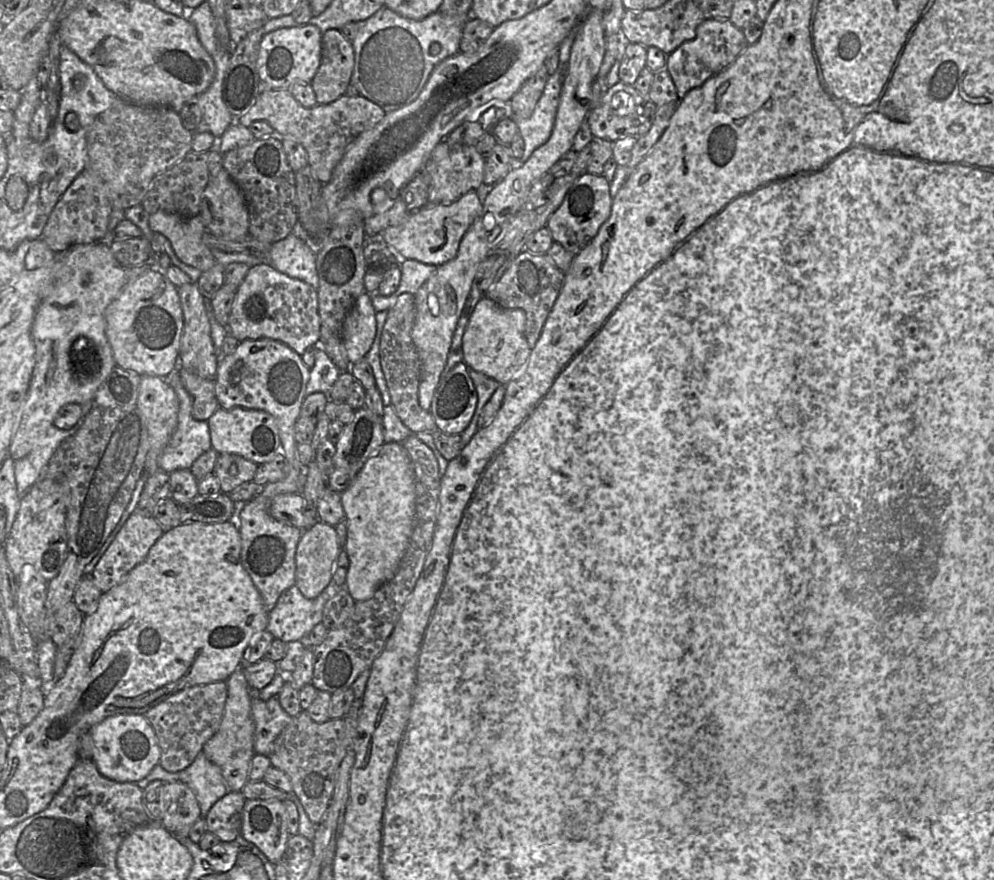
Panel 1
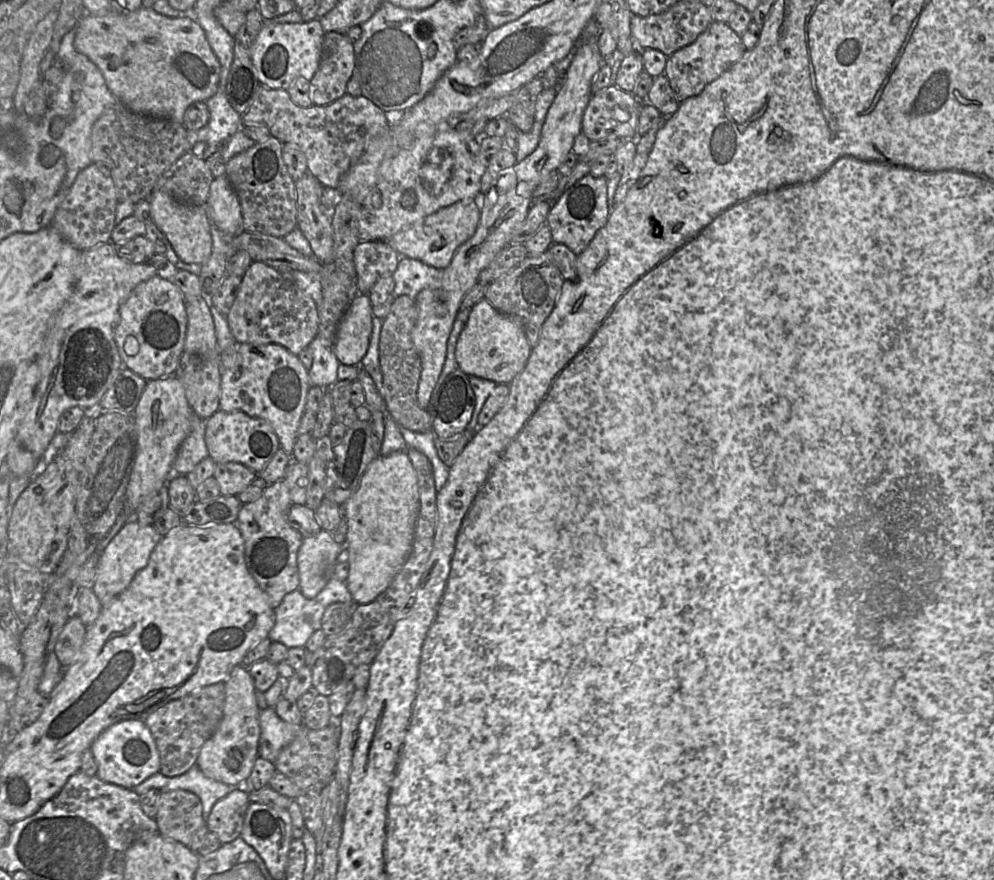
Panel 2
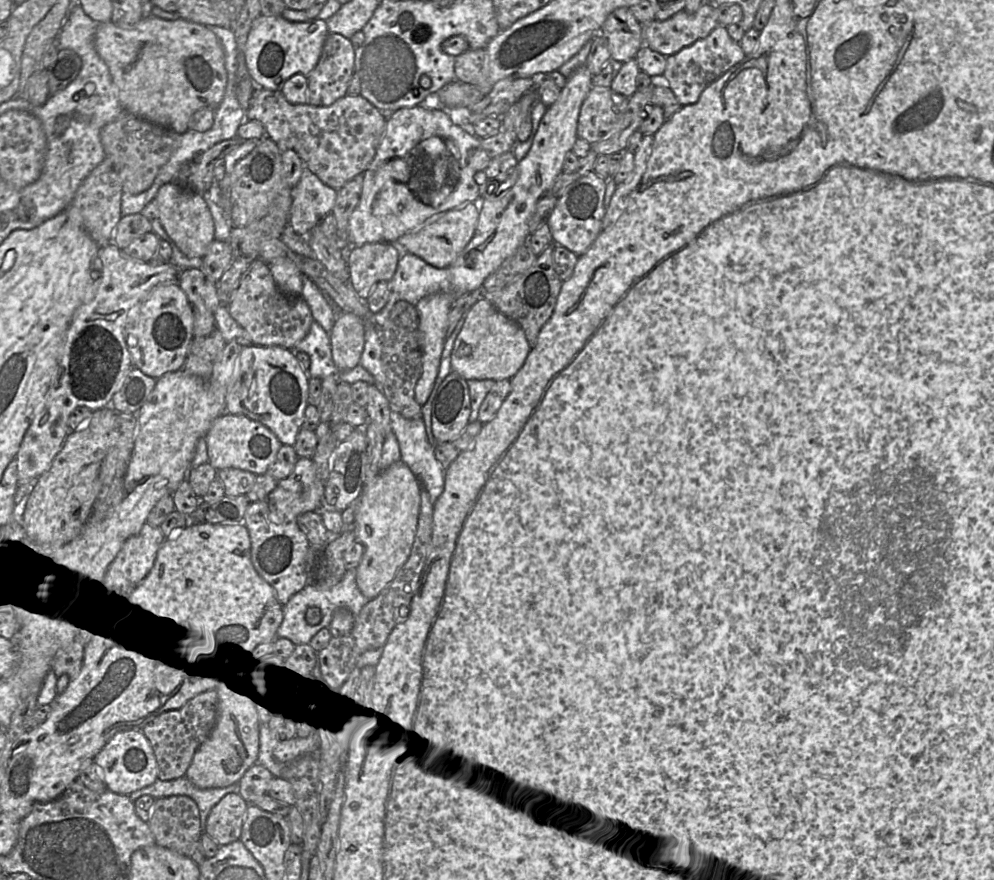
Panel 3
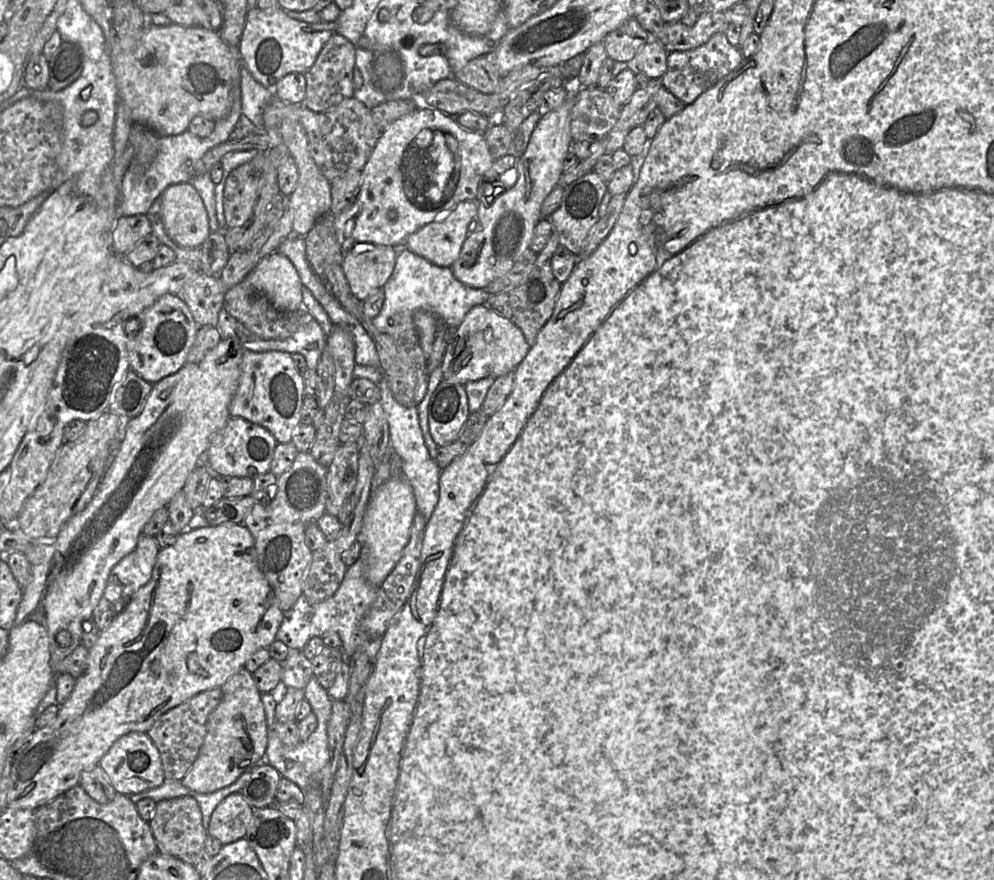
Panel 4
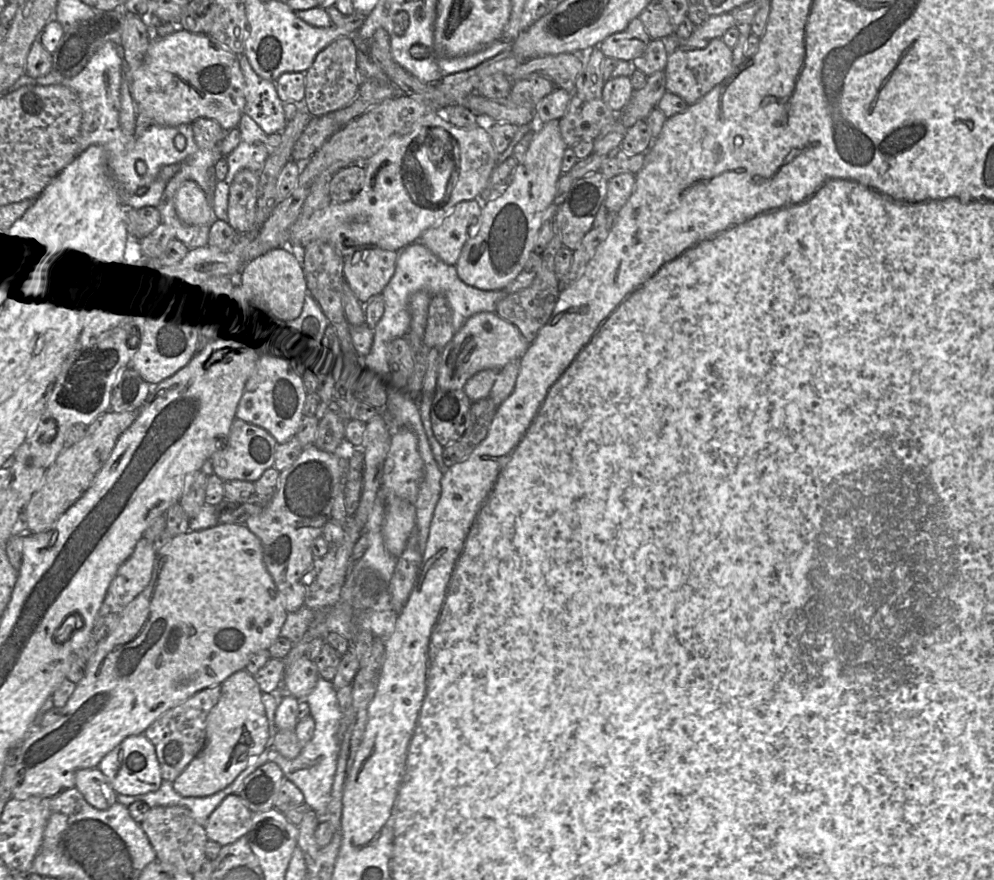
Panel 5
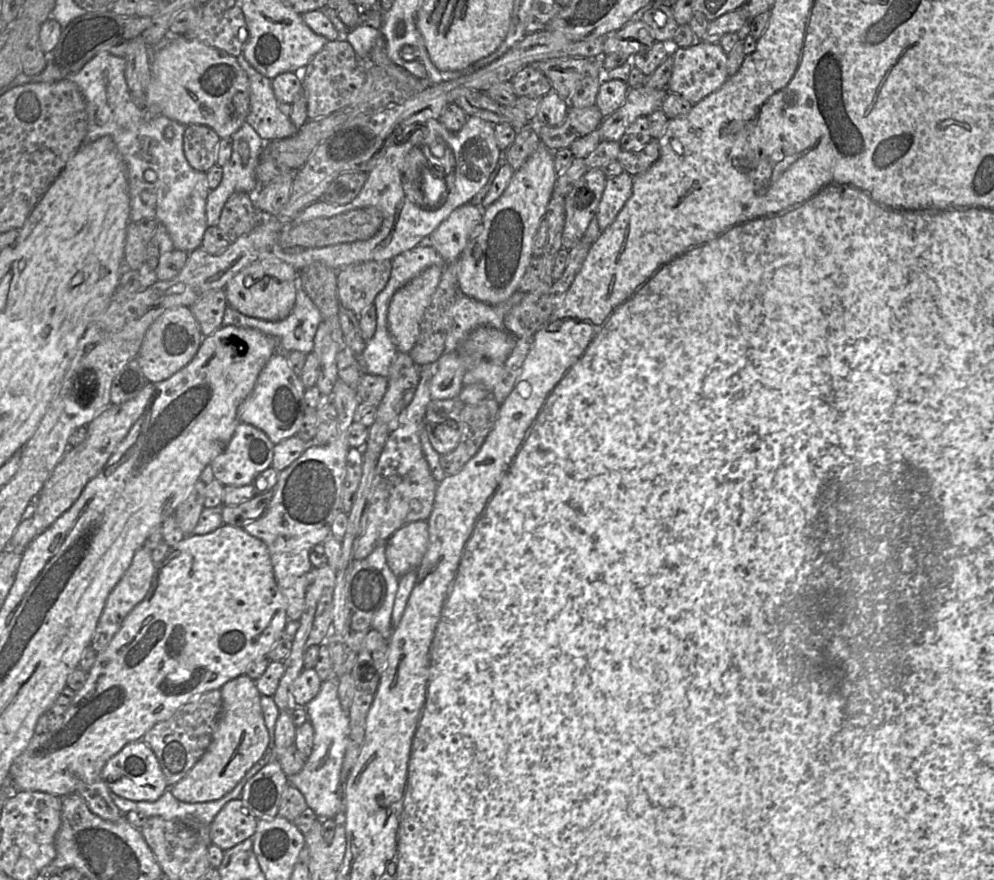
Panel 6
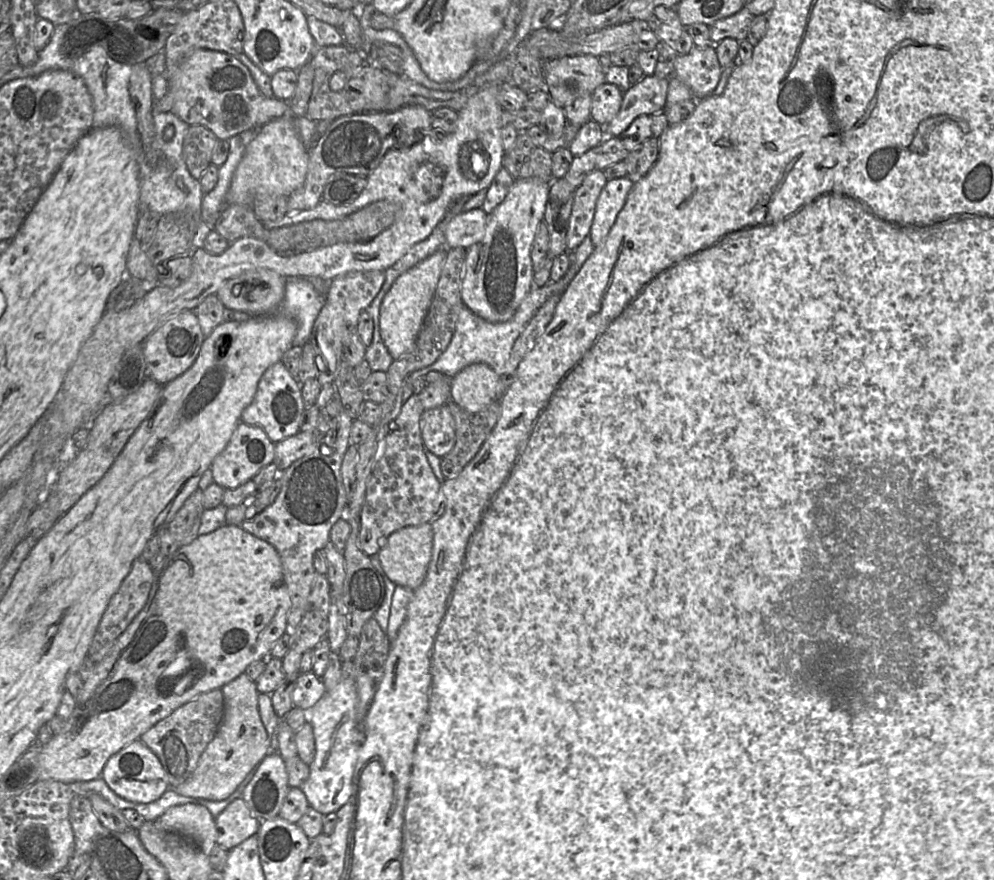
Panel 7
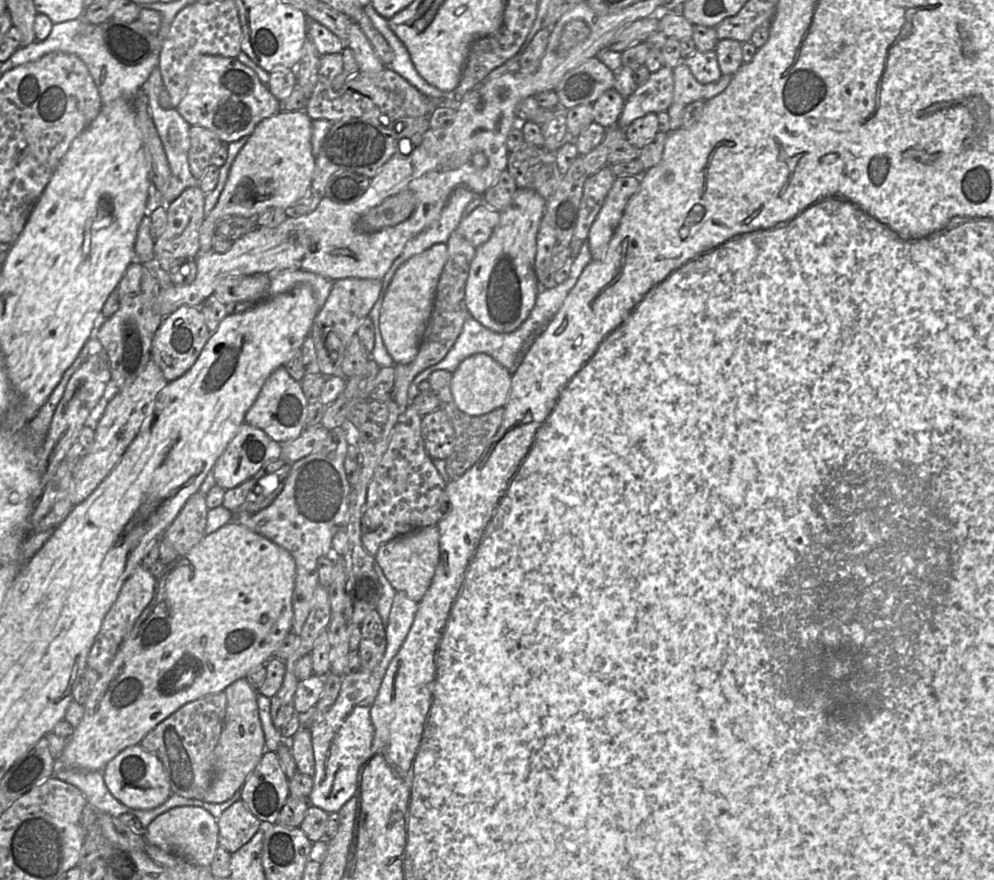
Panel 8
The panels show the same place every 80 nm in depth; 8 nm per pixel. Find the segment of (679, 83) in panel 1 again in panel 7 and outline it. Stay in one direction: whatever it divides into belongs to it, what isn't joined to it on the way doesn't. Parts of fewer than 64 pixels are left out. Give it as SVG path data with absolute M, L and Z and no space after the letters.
M715 45L696 47L688 53L678 55L674 76L692 92L694 100L711 96L722 74Z

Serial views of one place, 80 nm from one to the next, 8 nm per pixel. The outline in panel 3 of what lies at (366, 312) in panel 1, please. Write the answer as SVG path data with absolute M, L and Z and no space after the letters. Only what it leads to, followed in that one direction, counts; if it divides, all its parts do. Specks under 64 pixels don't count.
M349 312L337 313L329 333L333 362L337 371L346 371L359 364L364 348L364 322Z

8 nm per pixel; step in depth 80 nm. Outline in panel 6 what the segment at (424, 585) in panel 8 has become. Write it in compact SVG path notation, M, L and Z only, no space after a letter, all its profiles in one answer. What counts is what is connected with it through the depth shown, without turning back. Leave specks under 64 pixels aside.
M427 520L410 522L387 540L385 555L387 563L397 577L418 570L429 545Z

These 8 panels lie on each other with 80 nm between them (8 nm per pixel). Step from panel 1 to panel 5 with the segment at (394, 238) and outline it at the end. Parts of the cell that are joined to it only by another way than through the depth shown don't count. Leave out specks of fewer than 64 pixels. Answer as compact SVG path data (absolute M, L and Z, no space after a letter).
M478 199L458 203L440 222L427 229L417 242L444 263L455 266L465 243L478 226L482 205Z

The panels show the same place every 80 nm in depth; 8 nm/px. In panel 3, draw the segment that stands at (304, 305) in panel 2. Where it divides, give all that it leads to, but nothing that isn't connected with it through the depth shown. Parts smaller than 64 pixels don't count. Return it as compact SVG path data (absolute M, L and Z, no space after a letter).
M255 259L242 277L226 305L229 315L249 335L252 344L293 349L309 332L314 321L307 302L301 296L290 296L276 285L268 263Z

